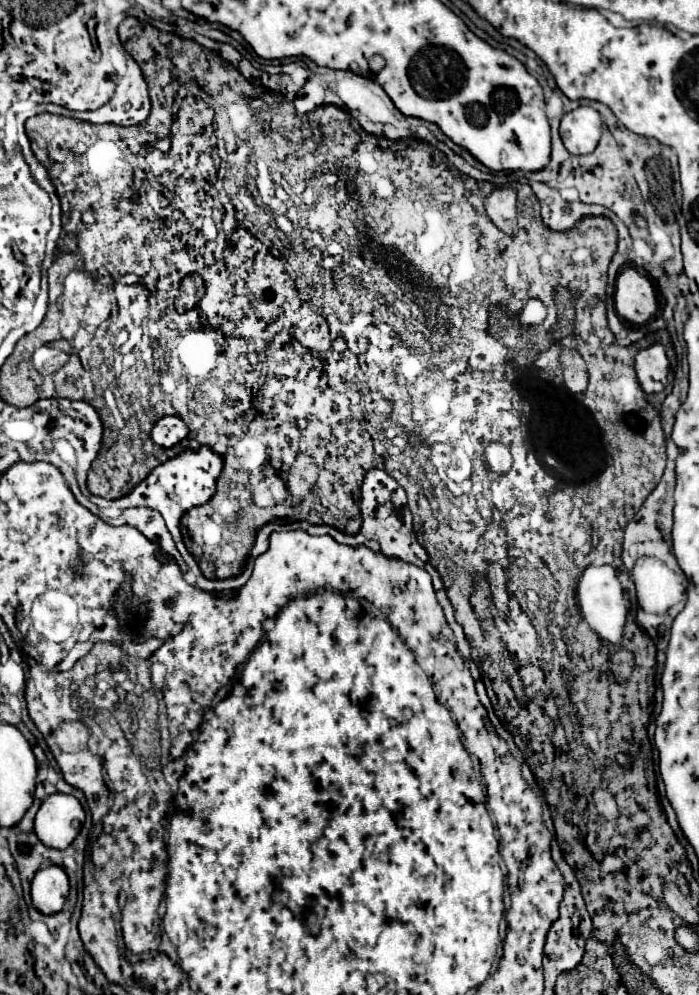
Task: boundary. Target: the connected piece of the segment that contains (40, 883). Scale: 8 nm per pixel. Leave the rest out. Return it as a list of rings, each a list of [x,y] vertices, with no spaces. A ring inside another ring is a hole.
[[[43,866],[31,882],[33,906],[43,914],[55,914],[63,908],[69,894],[69,878],[61,866]]]

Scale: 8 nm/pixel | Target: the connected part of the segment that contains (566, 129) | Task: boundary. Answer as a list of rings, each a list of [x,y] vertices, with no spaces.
[[[579,106],[563,116],[559,132],[561,140],[571,154],[589,154],[601,138],[601,116],[591,106]]]

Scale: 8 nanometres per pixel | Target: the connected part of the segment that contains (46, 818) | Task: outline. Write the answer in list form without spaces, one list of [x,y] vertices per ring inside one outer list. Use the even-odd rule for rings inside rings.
[[[51,794],[43,800],[35,816],[35,834],[49,846],[63,850],[67,848],[85,822],[85,810],[81,802],[71,794]]]

